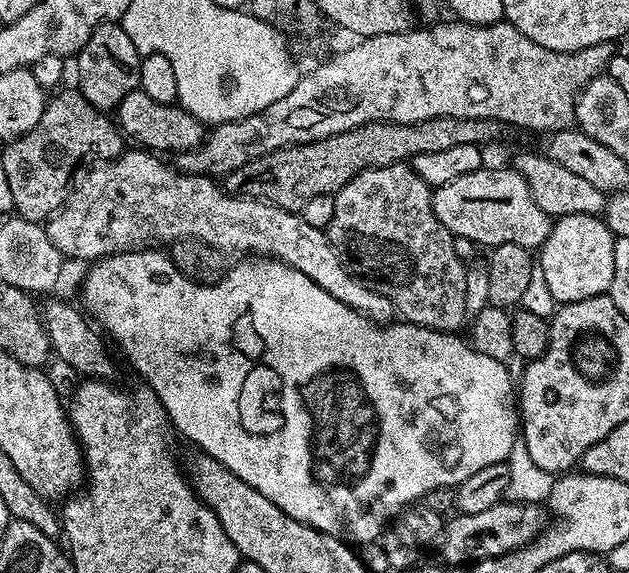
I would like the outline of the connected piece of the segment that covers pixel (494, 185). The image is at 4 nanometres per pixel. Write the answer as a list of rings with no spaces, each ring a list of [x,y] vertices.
[[[482,168],[475,172],[467,172],[467,176],[459,176],[459,180],[451,180],[451,184],[443,184],[433,190],[433,211],[439,216],[439,224],[453,233],[454,238],[466,237],[478,247],[492,248],[499,244],[519,244],[530,248],[540,248],[547,240],[551,225],[550,215],[535,204],[531,196],[531,188],[527,180],[517,173],[516,169],[488,170]]]

